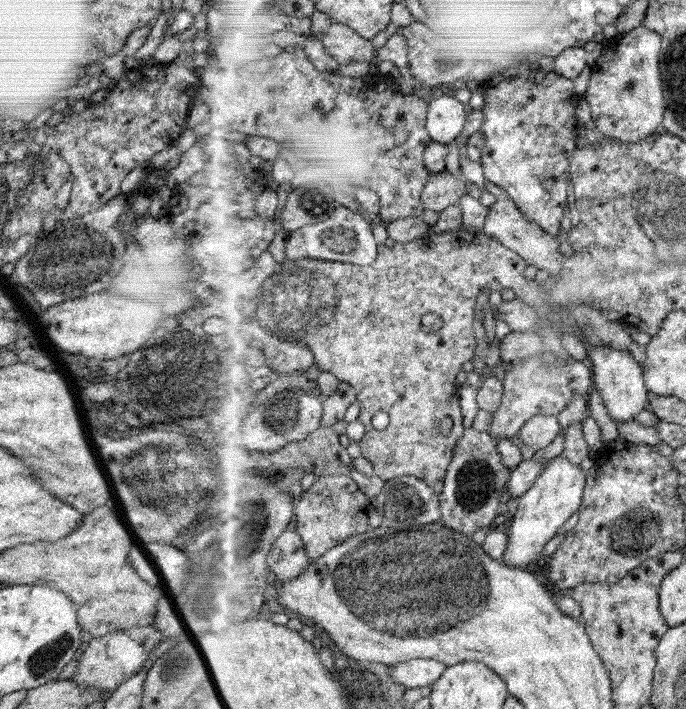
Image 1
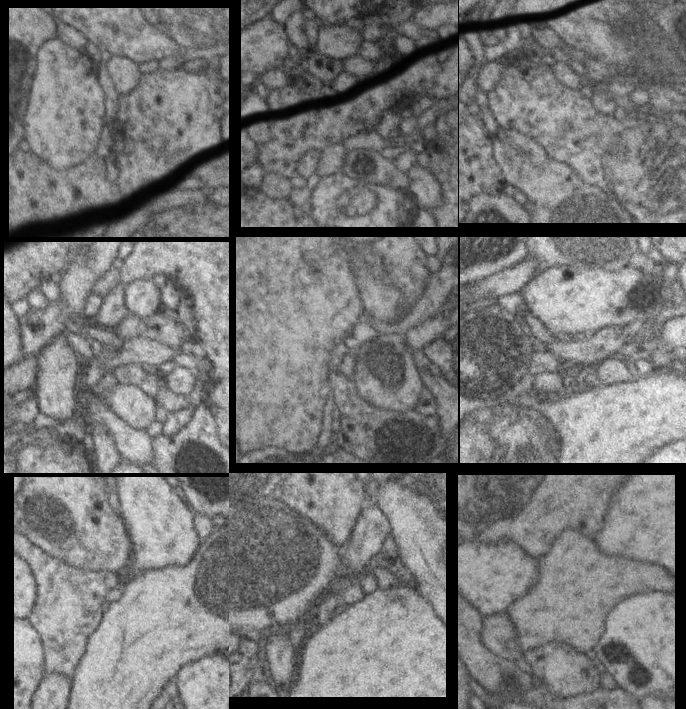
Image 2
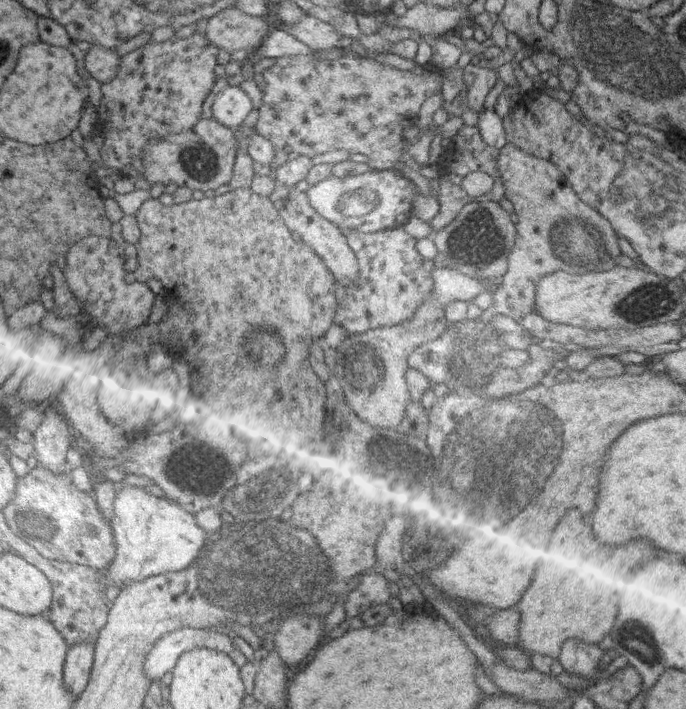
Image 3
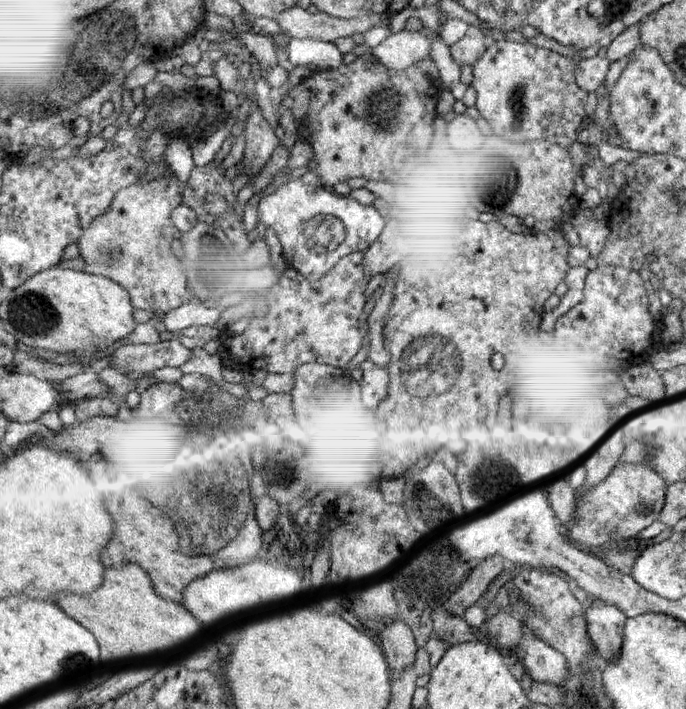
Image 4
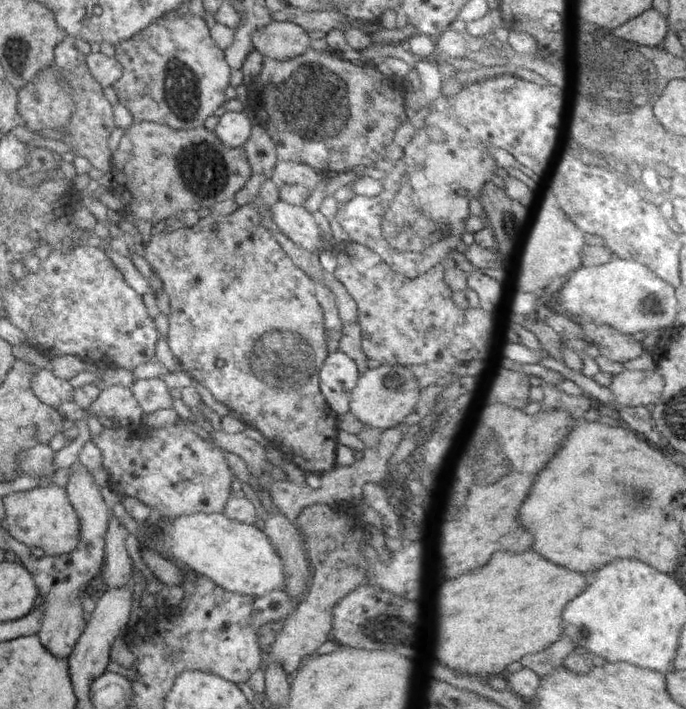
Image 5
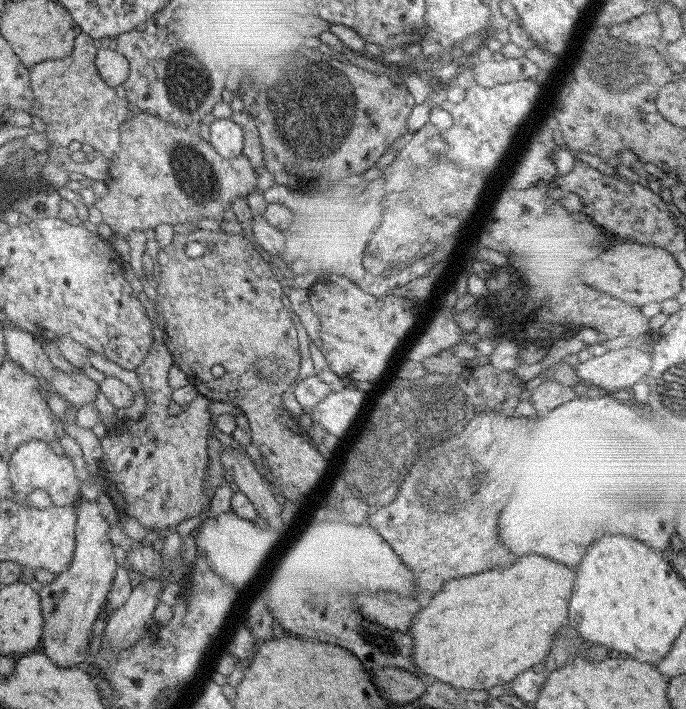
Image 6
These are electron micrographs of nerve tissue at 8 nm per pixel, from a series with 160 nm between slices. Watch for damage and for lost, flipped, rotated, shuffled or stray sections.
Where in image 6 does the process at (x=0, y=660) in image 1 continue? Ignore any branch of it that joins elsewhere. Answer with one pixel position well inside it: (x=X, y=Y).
(x=632, y=599)

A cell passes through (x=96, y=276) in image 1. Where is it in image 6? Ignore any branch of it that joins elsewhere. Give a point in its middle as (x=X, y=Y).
(x=527, y=222)

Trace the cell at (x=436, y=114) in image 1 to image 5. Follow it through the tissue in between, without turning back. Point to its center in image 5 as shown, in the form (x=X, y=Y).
(x=234, y=129)

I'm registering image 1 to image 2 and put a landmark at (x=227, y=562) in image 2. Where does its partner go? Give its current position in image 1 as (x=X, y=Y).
(x=460, y=576)

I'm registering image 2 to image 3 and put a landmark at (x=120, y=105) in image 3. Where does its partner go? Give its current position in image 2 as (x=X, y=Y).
(x=140, y=130)

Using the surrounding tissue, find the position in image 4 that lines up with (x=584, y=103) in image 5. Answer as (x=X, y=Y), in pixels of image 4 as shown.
(x=89, y=110)

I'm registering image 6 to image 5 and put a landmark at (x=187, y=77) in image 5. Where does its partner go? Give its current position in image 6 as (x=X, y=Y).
(x=198, y=75)

